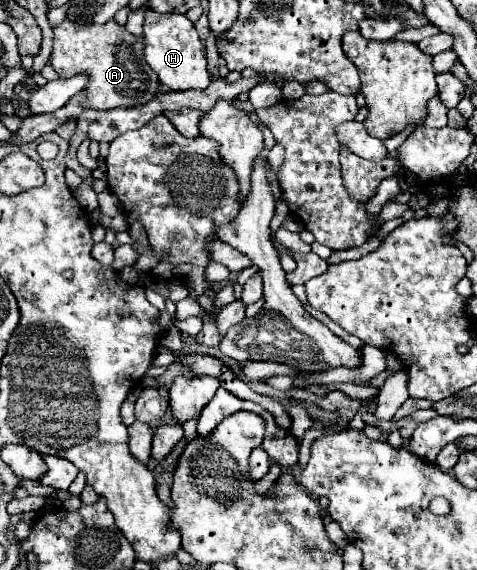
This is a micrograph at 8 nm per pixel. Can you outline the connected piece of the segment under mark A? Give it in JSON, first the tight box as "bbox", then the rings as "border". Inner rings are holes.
{"bbox":[51,19,159,109],"border":[[[65,19],[57,27],[53,27],[53,51],[51,51],[51,67],[61,77],[71,77],[75,73],[87,73],[89,85],[87,91],[87,107],[91,109],[111,109],[121,105],[139,105],[141,101],[149,101],[159,91],[159,79],[147,67],[143,59],[143,37],[135,37],[125,31],[115,19],[105,25],[91,23],[75,23]]]}

